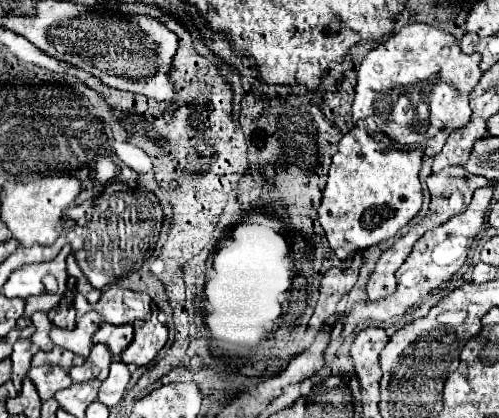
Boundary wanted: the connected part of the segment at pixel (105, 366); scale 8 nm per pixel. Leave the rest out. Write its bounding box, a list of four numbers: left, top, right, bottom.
[69,345,111,383]

